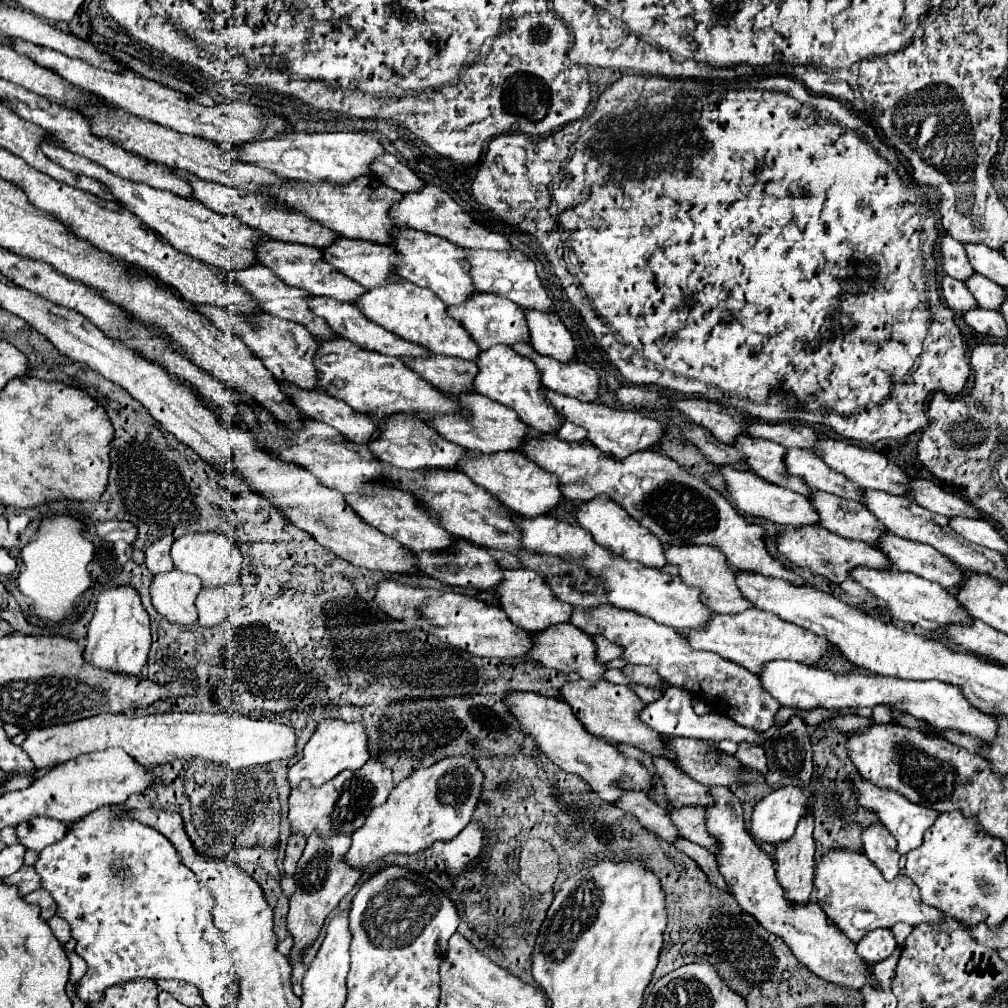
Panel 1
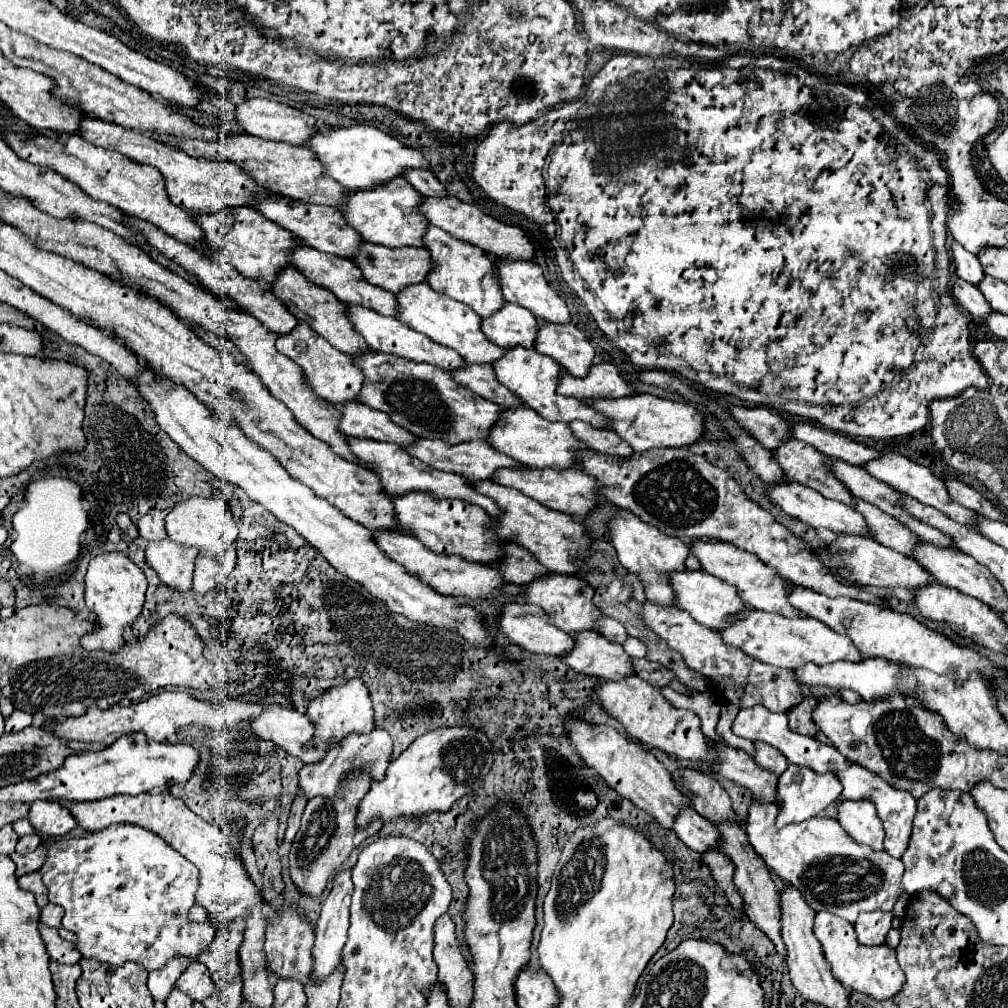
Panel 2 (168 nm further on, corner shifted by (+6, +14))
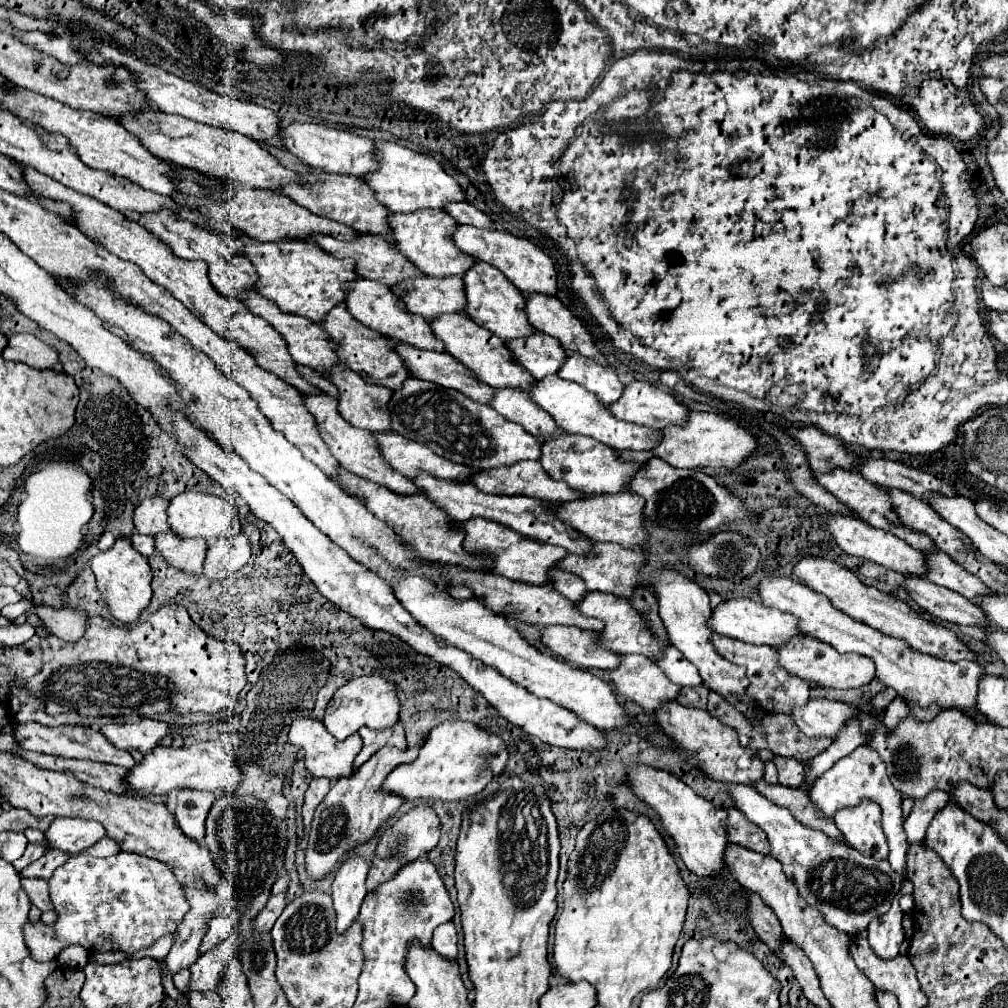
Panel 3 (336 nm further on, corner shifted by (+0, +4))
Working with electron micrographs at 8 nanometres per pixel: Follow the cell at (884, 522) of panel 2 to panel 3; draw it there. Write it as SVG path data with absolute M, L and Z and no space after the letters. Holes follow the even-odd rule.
M936 550L932 554L926 554L928 560L928 580L944 586L948 590L954 590L962 596L966 596L968 600L974 600L978 596L994 596L996 592L990 590L978 576L972 576L972 572L960 568L960 564L952 562L948 554Z

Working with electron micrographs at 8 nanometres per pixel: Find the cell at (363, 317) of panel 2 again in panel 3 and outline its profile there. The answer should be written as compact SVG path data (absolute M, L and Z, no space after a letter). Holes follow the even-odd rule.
M396 344L396 350L404 358L406 368L410 370L412 376L440 384L442 388L458 390L464 396L468 396L480 404L490 404L490 400L494 396L494 388L480 382L474 376L474 372L468 370L452 354L418 350L408 344Z

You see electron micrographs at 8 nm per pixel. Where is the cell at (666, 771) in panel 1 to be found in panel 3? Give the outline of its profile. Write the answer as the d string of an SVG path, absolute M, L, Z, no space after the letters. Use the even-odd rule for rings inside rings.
M728 808L728 840L732 844L744 846L758 854L770 854L768 852L768 838L764 836L764 830L760 830L756 824L752 824L744 814L740 814L736 808Z

